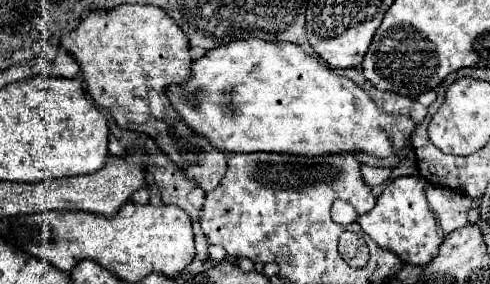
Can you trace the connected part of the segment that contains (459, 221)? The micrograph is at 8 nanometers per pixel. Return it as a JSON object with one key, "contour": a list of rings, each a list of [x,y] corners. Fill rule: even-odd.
{"contour":[[[428,185],[426,199],[428,199],[430,207],[438,213],[440,225],[446,235],[466,227],[466,223],[468,223],[466,213],[468,213],[468,209],[474,207],[474,201],[470,197],[460,195],[458,191],[450,189],[450,187]]]}

